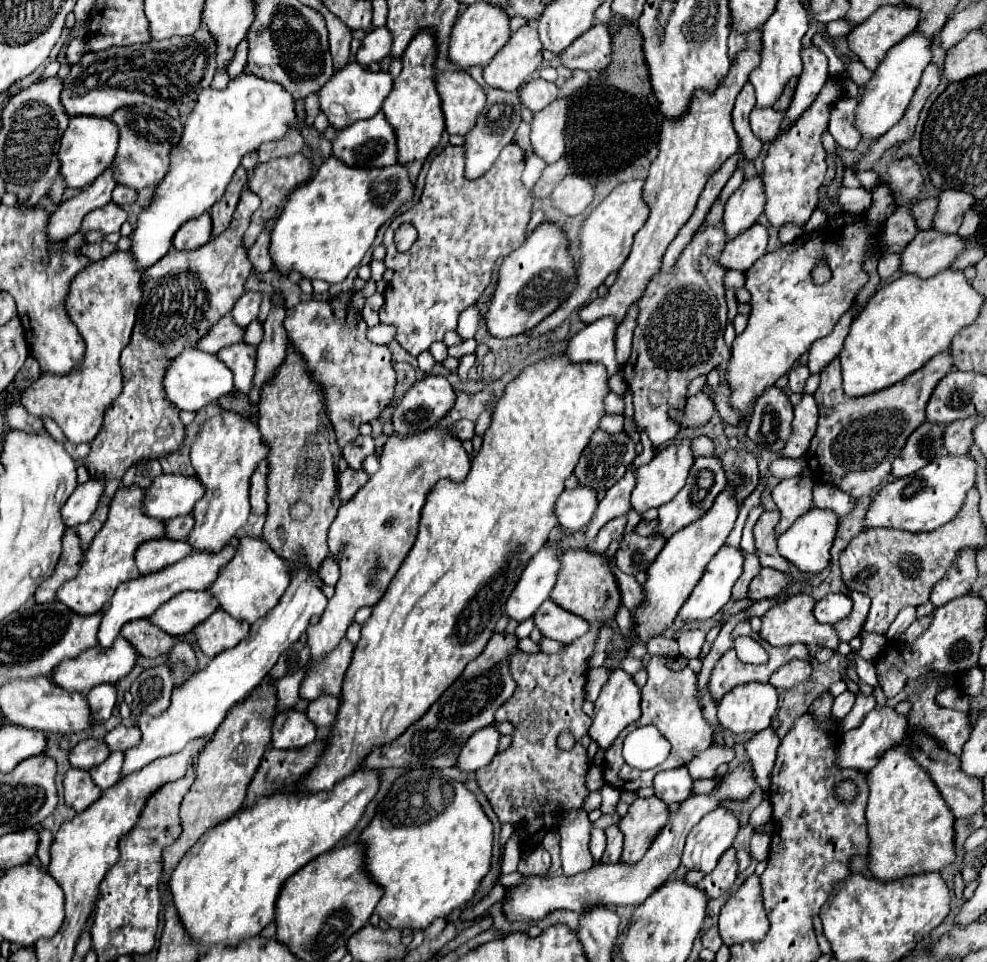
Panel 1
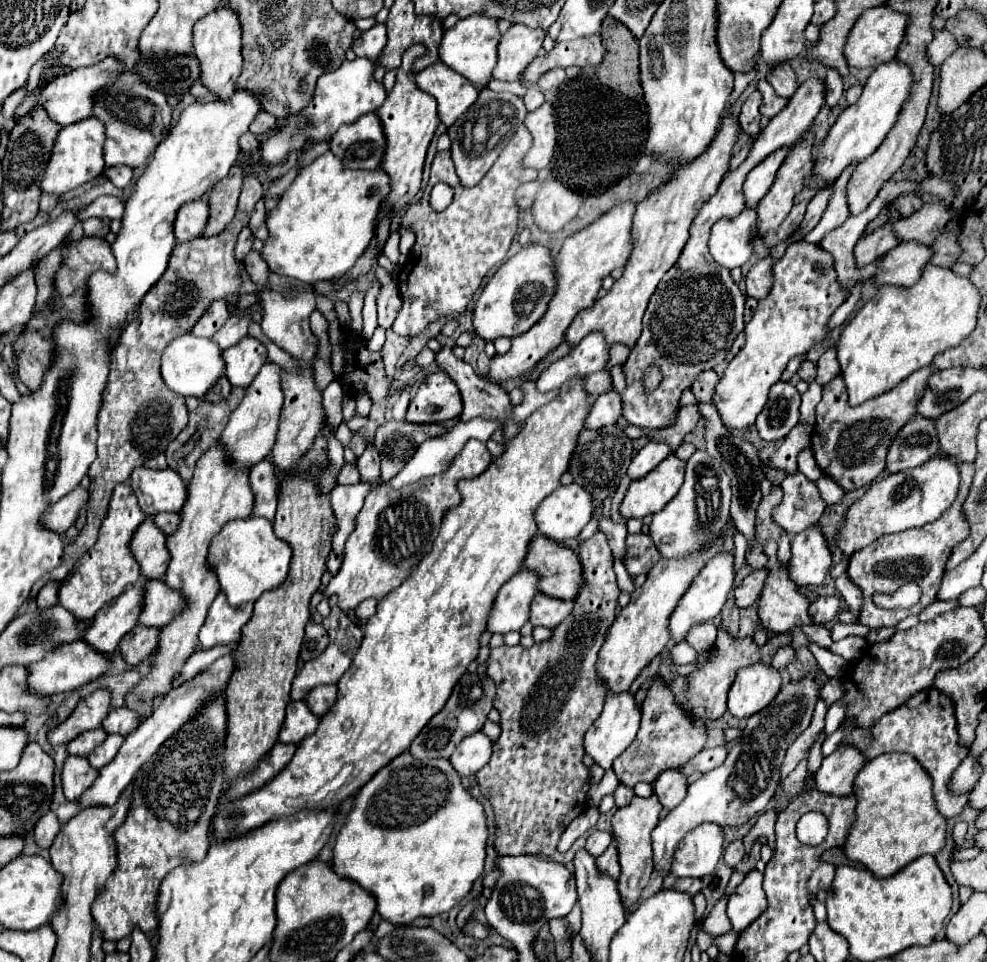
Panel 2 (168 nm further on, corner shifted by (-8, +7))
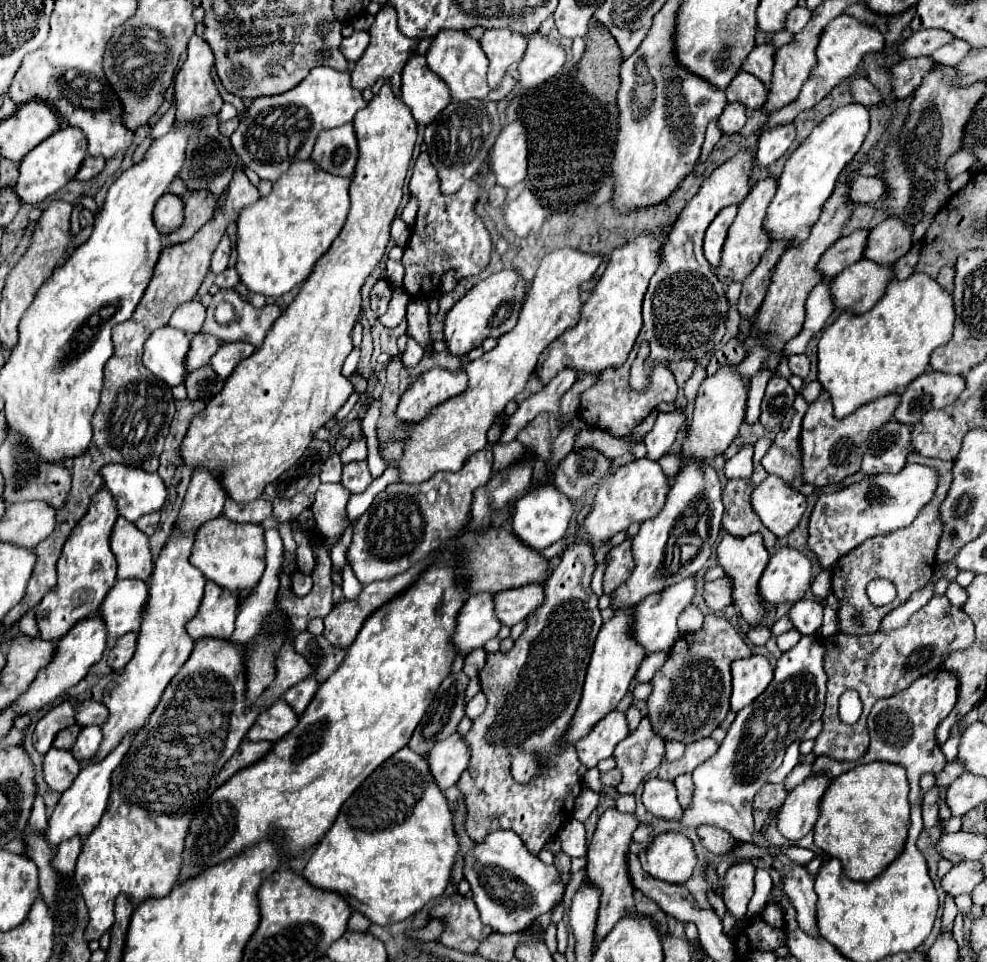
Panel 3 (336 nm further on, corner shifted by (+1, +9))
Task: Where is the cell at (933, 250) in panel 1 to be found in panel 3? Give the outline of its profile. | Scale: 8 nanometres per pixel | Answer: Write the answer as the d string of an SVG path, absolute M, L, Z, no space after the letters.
M861 259L841 271L831 285L833 303L837 309L855 313L869 311L893 281L893 265L877 265L877 261Z

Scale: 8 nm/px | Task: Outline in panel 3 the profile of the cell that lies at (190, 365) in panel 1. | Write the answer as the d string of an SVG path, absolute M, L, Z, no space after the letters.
M161 327L151 333L145 343L143 365L163 379L169 387L177 387L185 381L185 357L189 353L191 339L173 327Z

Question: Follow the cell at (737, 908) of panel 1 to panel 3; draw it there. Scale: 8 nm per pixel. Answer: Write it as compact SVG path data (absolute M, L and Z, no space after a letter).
M749 861L735 863L727 869L723 881L723 901L735 921L743 921L747 915L747 905L753 897L753 875L755 867Z

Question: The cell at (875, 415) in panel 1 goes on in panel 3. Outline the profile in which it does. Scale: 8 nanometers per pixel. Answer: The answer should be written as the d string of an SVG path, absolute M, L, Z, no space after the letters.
M821 391L821 395L813 403L809 403L807 415L803 417L803 481L815 487L823 487L829 483L839 483L845 477L857 473L861 469L861 459L867 449L867 441L877 429L881 429L881 425L893 419L893 411L897 409L899 399L901 393L889 393L889 397L881 397L881 401L869 401L869 405L861 405L861 409L845 417L845 421L837 421L837 417L833 417L829 393Z

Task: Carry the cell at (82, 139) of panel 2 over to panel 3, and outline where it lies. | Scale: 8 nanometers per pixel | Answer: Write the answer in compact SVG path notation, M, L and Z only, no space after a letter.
M65 125L63 129L55 131L51 137L41 141L33 151L29 151L21 165L19 165L19 179L17 179L17 195L23 203L43 203L47 197L63 189L71 179L75 179L77 171L81 169L83 161L87 157L85 149L85 135L81 129L73 129Z

